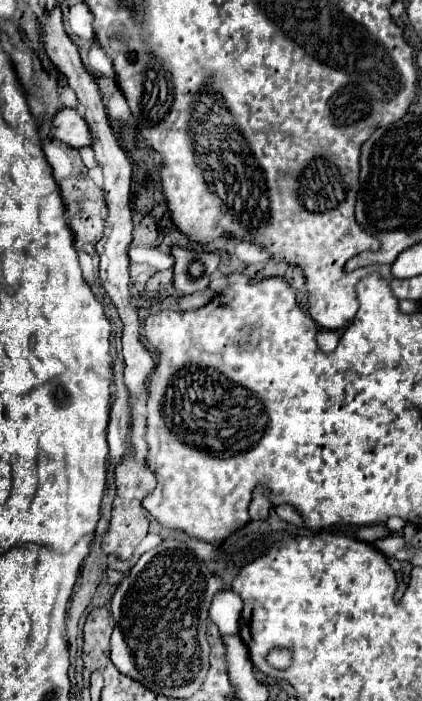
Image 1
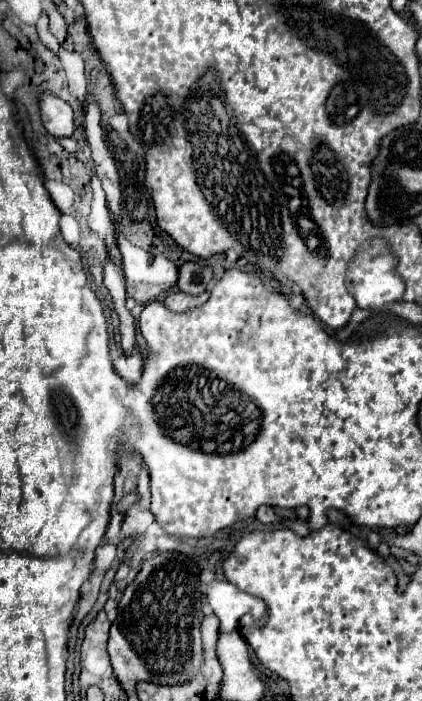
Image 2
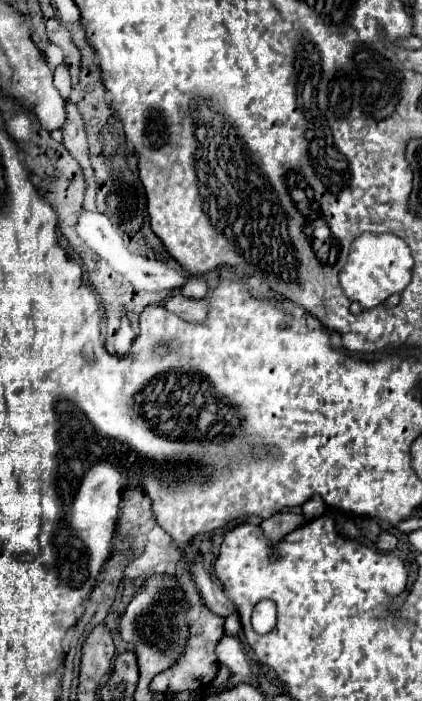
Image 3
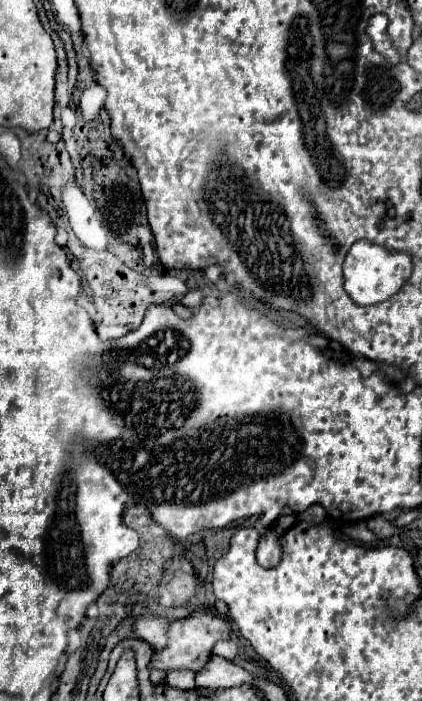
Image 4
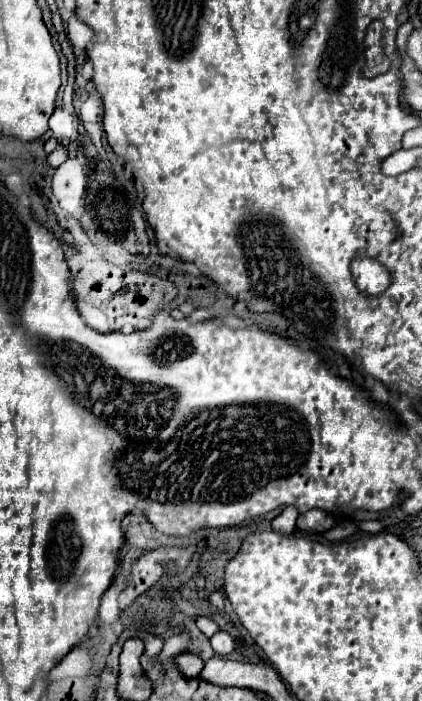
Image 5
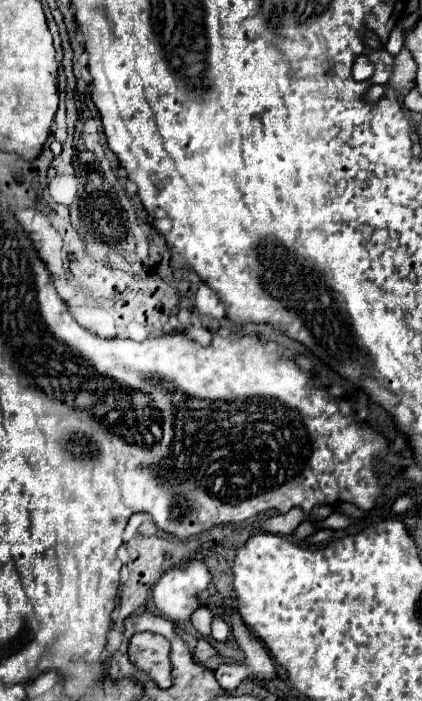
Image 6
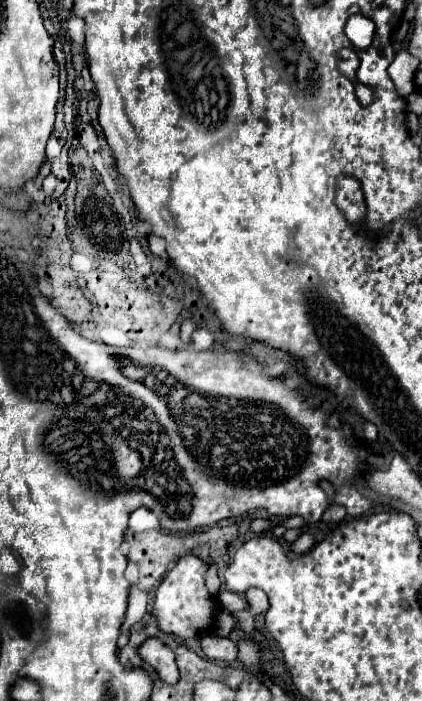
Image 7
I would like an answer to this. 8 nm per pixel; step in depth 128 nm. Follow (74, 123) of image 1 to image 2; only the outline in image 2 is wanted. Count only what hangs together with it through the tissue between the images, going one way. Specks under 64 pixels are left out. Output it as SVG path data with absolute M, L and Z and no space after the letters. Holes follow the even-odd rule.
M42 92L38 98L40 104L40 114L42 114L42 124L52 136L72 136L76 126L74 126L74 114L68 102L62 98L56 98L50 92Z

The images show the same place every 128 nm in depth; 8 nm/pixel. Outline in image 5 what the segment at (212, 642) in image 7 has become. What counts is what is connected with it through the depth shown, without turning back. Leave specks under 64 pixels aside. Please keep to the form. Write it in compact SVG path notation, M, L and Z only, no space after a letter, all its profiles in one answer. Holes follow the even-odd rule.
M184 652L182 656L178 656L178 668L186 678L198 678L204 668L204 660L200 658L200 652Z

